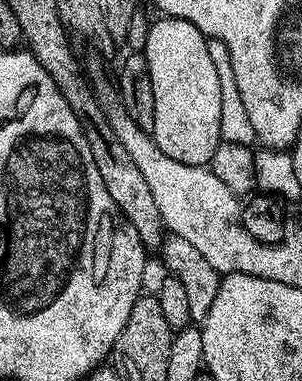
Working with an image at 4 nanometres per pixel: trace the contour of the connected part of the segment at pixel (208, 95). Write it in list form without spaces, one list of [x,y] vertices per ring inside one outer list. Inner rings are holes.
[[[172,16],[160,17],[160,20],[153,20],[150,23],[149,33],[146,37],[146,48],[144,54],[147,57],[147,68],[150,69],[151,85],[154,92],[154,129],[150,132],[156,147],[166,154],[166,157],[171,157],[176,161],[181,161],[182,164],[190,164],[191,167],[207,166],[211,164],[213,155],[221,145],[221,111],[222,97],[221,89],[219,88],[218,71],[214,66],[214,61],[210,58],[207,36],[204,36],[192,22],[185,19],[174,18]]]

